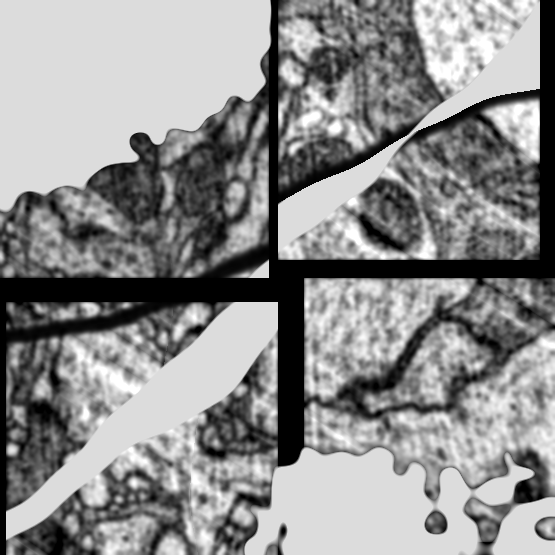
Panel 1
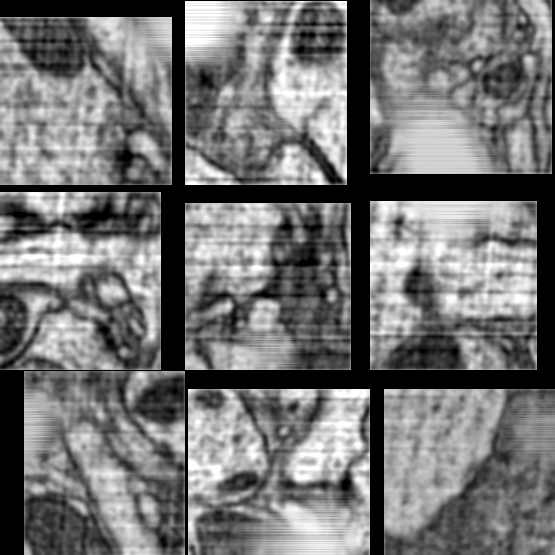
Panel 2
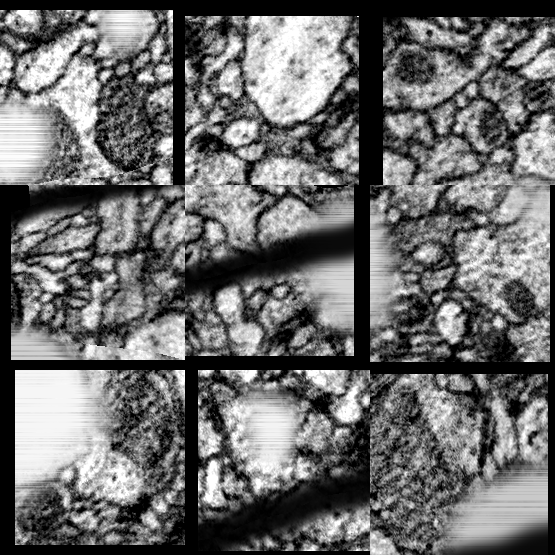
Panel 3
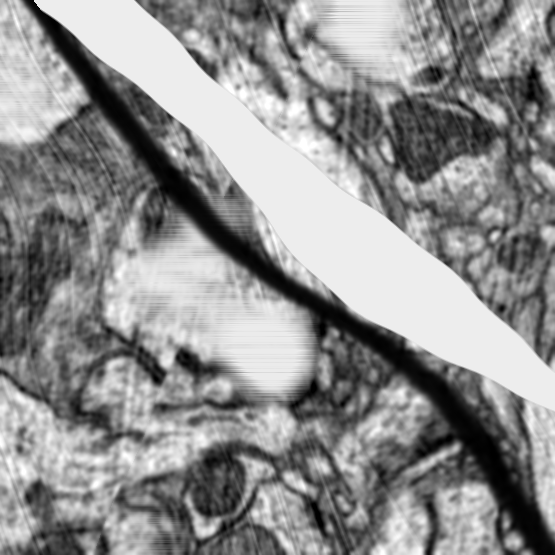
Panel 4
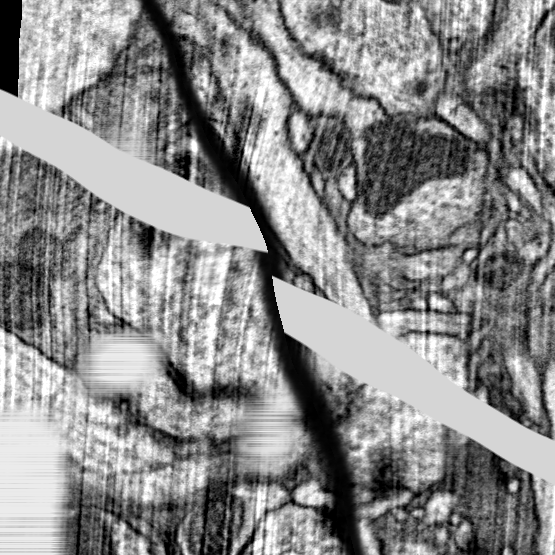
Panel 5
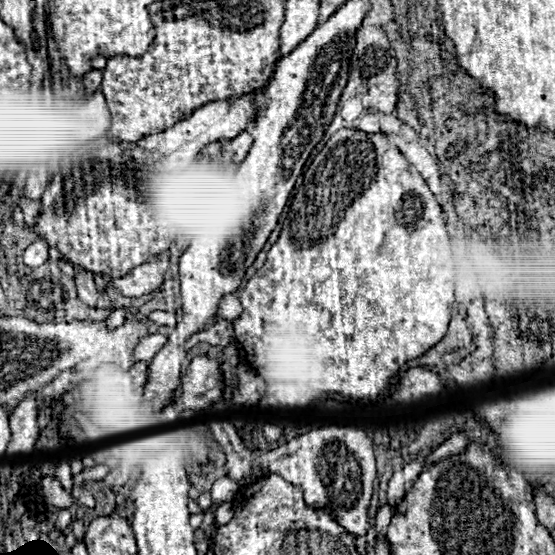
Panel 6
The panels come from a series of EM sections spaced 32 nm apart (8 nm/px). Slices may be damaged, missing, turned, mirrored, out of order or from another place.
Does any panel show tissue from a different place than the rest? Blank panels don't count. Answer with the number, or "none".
3

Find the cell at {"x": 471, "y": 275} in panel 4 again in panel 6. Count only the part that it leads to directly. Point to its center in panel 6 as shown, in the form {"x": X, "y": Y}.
{"x": 87, "y": 293}

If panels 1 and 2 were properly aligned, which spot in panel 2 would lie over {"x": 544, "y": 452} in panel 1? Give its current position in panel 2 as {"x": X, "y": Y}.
{"x": 404, "y": 264}

